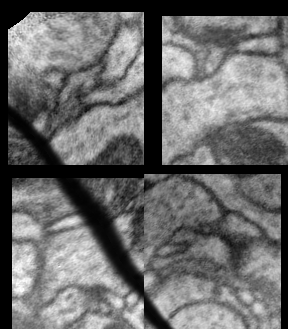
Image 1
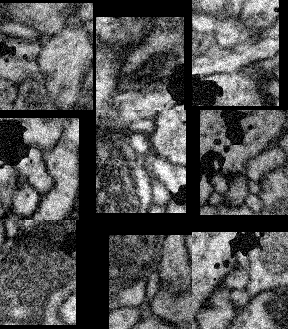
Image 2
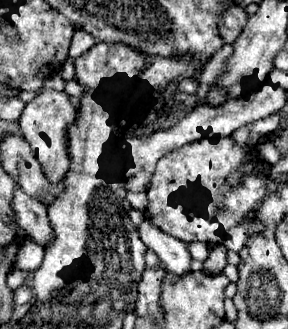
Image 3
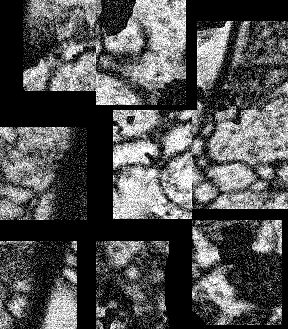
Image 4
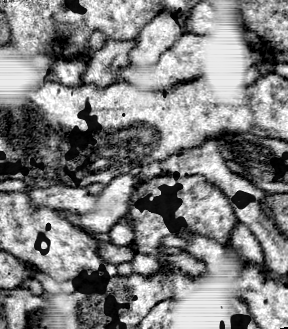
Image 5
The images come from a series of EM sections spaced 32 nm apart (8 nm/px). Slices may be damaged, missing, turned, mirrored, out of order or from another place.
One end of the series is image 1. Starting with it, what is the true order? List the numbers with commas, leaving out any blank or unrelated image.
1, 5, 3, 2, 4

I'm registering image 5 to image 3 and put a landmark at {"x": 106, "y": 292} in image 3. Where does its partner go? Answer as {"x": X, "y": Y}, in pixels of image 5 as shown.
{"x": 50, "y": 158}

